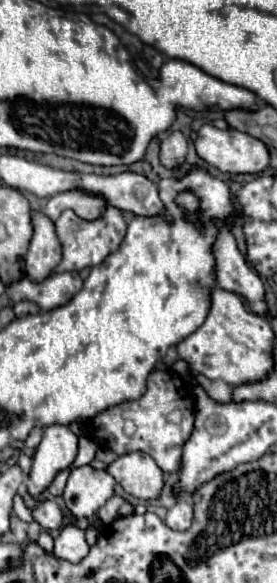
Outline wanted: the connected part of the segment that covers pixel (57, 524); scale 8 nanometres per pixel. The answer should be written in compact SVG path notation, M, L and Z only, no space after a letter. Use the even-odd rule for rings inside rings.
M44 500L32 512L32 518L46 530L60 530L62 528L62 510L52 500Z

